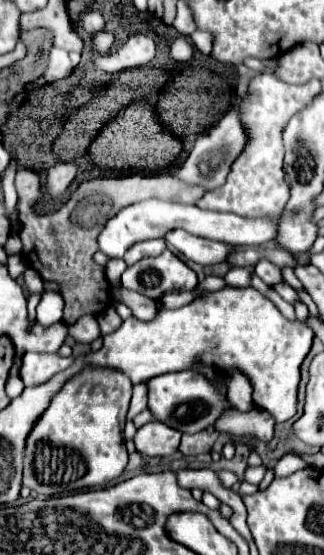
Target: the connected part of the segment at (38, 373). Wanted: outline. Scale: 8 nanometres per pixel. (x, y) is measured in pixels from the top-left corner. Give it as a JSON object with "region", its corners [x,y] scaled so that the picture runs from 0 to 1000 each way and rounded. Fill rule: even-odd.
{"region":[[[83,634],[71,641],[59,677],[65,677],[77,695],[108,695],[108,692],[145,688],[157,677],[170,677],[176,670],[213,663],[219,656],[225,656],[225,641],[194,645],[176,634]]]}

